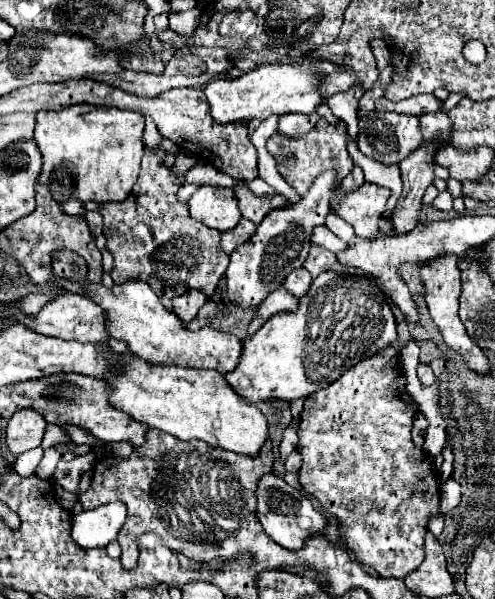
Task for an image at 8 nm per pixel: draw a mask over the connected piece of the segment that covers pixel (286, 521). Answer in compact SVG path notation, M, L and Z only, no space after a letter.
M267 472L265 476L259 478L255 498L257 498L257 518L263 524L263 530L273 542L277 542L287 550L299 550L309 536L321 534L325 528L327 520L313 508L311 498L297 488L289 488L289 484L283 478L275 476L273 472Z

